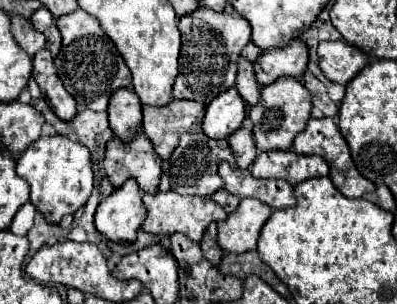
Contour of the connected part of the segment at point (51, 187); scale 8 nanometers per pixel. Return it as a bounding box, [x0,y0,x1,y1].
[17,135,93,223]

